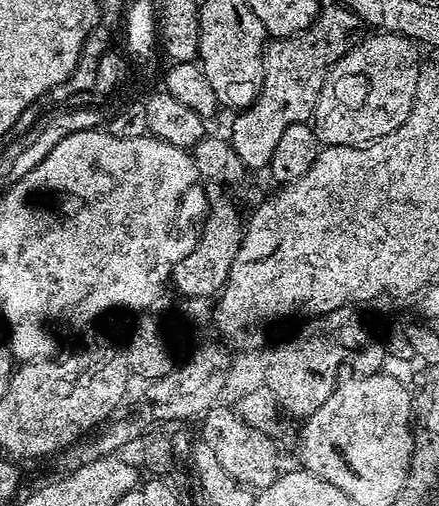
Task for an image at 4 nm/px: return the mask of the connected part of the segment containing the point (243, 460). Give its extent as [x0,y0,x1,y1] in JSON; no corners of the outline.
[200,405,279,489]

